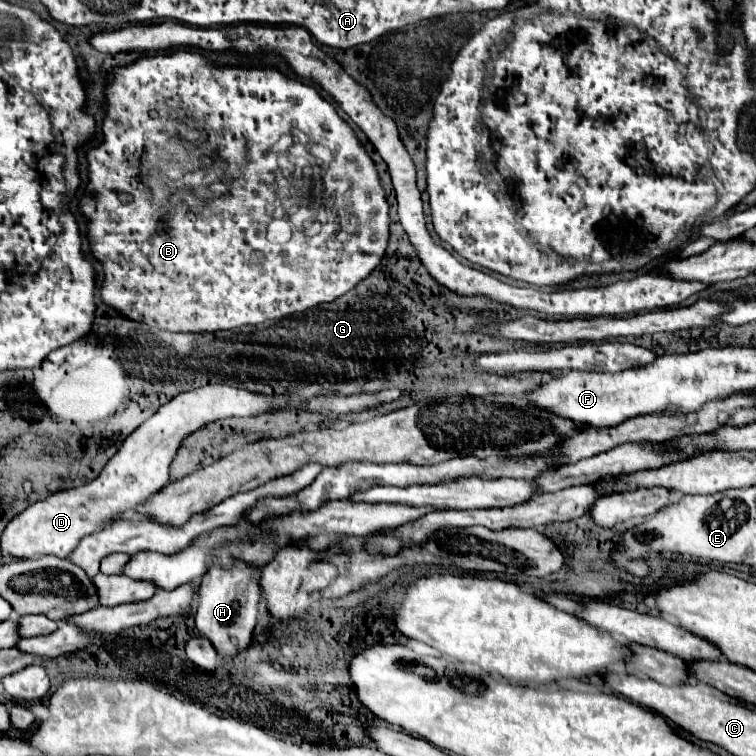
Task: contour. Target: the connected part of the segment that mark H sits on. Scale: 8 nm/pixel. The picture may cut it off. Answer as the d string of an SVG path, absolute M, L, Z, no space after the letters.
M236 565L234 569L212 567L202 577L198 595L200 595L200 605L196 611L196 627L200 635L210 639L216 653L224 659L234 659L236 653L246 651L252 643L252 631L256 625L256 613L260 605L258 571L246 565Z

